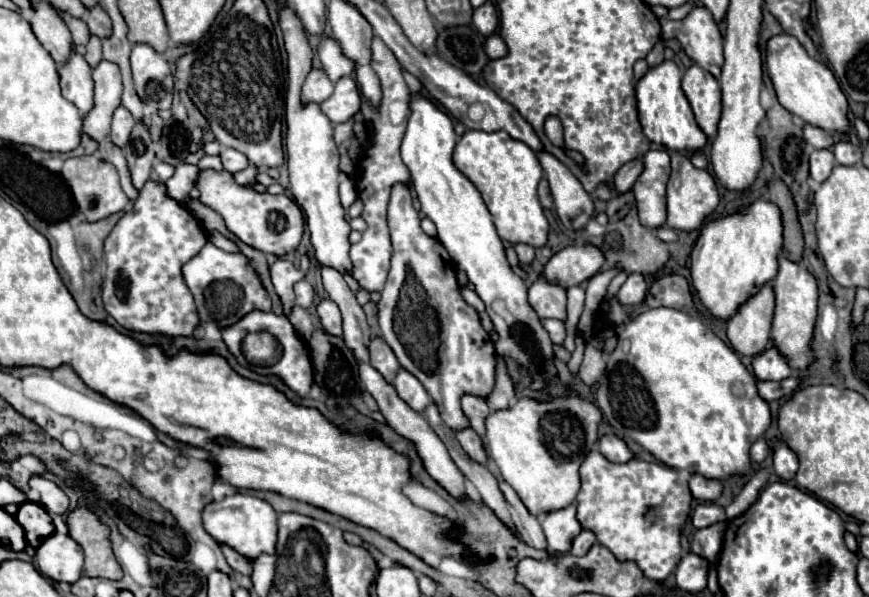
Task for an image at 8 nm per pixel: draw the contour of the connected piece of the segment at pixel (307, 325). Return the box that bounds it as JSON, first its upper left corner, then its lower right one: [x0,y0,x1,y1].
[289,306,315,340]

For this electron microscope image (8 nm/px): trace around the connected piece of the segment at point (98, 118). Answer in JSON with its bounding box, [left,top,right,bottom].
[81,60,123,142]

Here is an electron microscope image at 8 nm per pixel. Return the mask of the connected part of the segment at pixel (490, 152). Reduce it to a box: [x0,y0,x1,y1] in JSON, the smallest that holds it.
[453,130,549,248]

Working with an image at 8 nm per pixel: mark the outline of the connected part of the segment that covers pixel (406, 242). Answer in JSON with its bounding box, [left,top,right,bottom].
[379,184,497,432]

